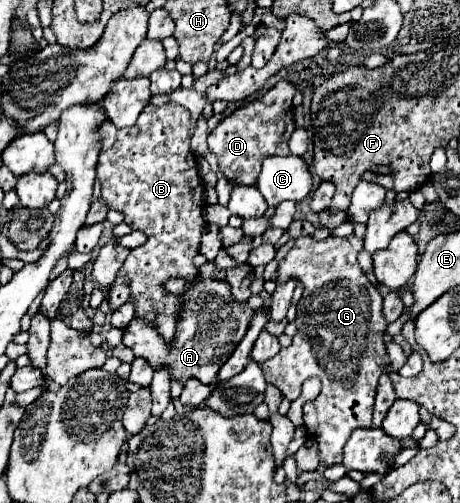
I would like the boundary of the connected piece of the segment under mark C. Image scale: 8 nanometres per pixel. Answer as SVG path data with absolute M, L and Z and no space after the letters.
M267 157L257 179L265 201L277 207L281 201L303 201L313 189L313 177L301 157Z

